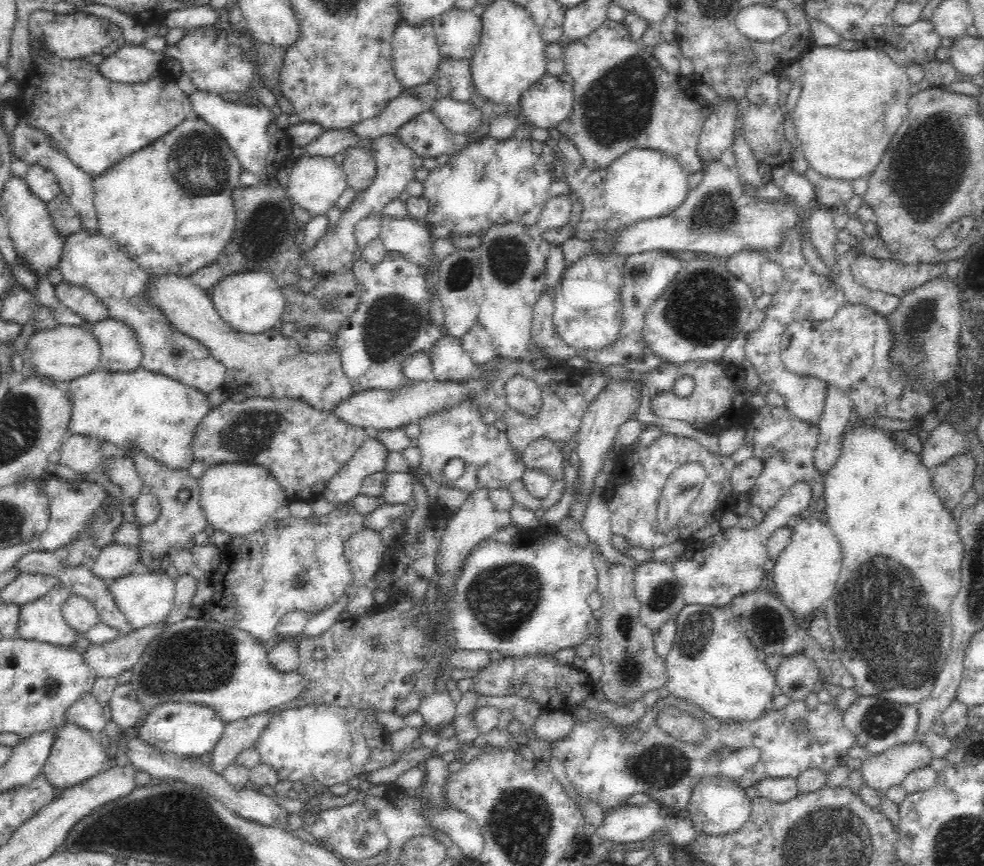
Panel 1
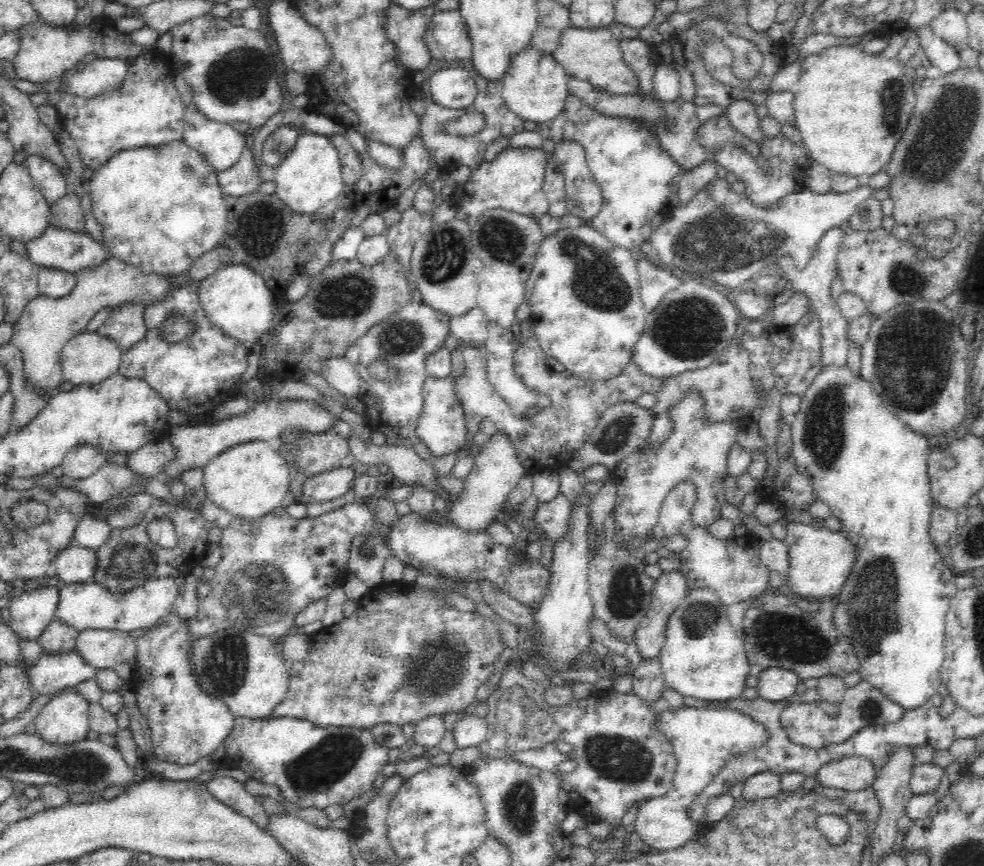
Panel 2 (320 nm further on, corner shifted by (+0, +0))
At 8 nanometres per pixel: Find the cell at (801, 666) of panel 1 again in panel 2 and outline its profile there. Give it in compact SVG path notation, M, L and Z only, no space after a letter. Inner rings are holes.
M770 667L762 670L758 675L758 696L778 702L790 699L796 693L796 686L800 684L800 677L796 672L782 668Z

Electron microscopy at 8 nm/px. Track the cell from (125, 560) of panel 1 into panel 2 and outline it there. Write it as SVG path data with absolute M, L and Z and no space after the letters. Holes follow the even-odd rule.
M74 538L54 560L56 583L70 584L92 581L99 568L97 552L80 546Z

